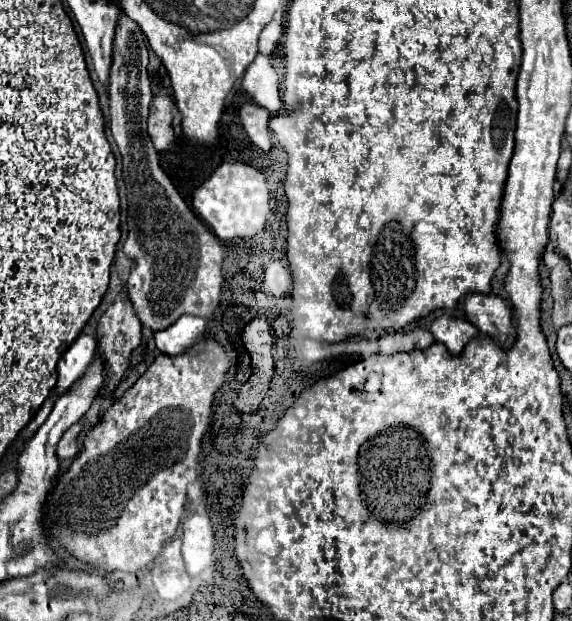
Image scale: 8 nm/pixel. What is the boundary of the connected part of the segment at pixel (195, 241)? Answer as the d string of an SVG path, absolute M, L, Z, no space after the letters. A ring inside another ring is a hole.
M124 11L118 15L116 35L112 43L112 71L108 77L108 97L110 97L110 115L112 115L112 137L124 159L124 181L128 189L128 239L122 251L132 259L132 271L128 277L128 295L134 305L134 311L142 325L152 333L168 329L182 315L200 315L210 317L220 303L222 293L222 261L224 251L220 239L188 209L168 175L162 171L158 155L148 139L146 121L148 121L148 105L150 105L150 77L148 77L148 47L144 41L144 33L138 23L134 23Z

